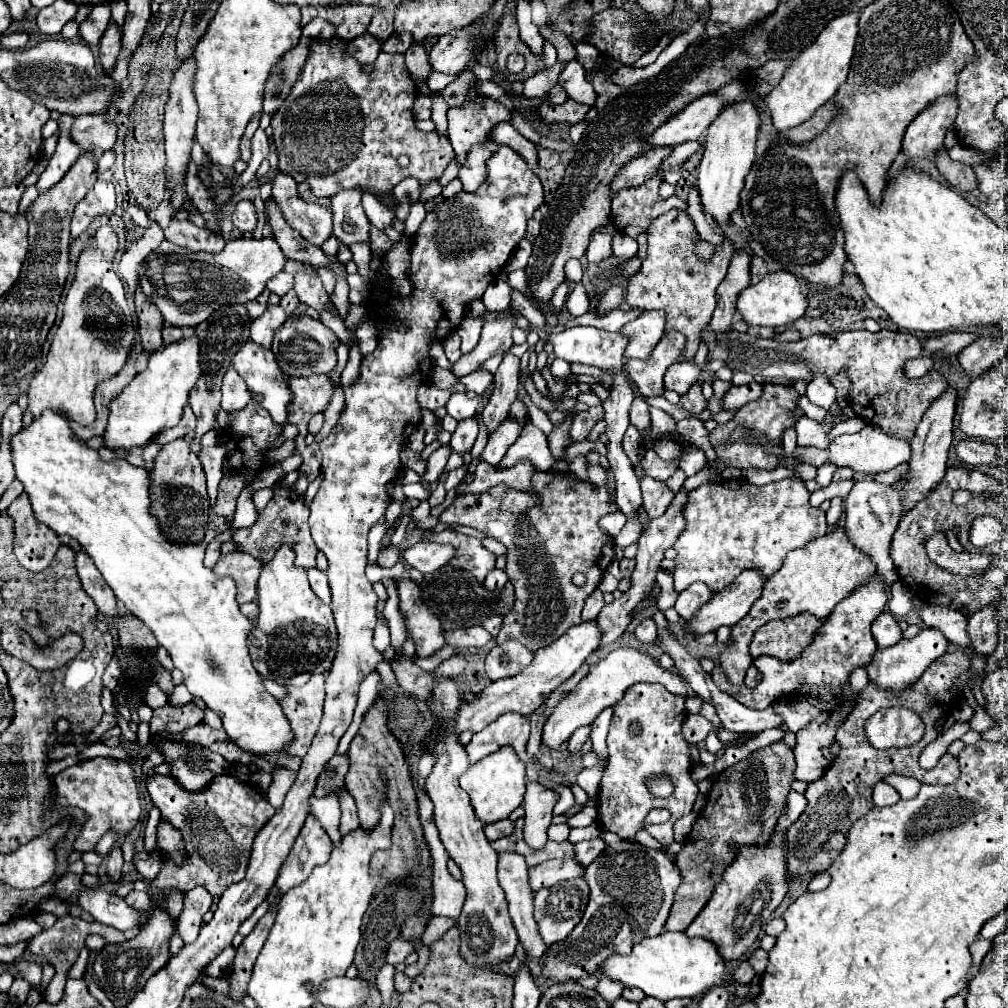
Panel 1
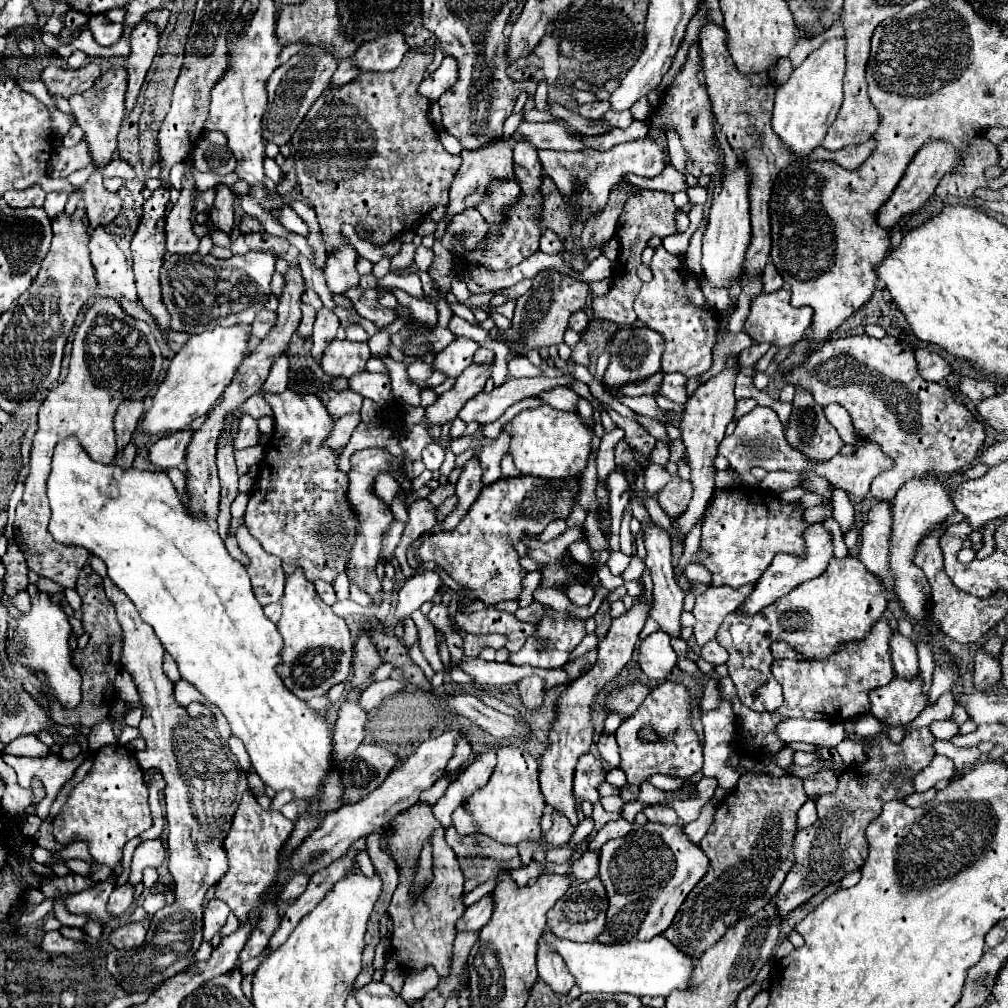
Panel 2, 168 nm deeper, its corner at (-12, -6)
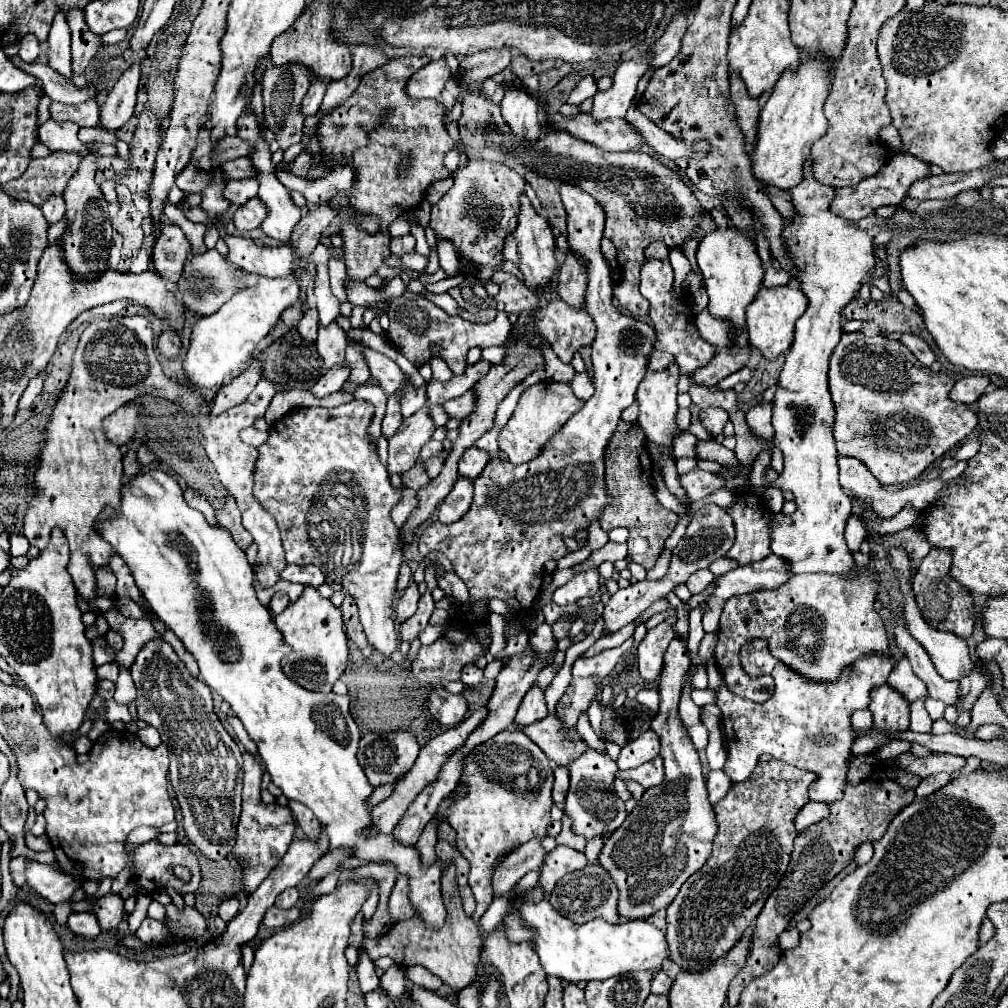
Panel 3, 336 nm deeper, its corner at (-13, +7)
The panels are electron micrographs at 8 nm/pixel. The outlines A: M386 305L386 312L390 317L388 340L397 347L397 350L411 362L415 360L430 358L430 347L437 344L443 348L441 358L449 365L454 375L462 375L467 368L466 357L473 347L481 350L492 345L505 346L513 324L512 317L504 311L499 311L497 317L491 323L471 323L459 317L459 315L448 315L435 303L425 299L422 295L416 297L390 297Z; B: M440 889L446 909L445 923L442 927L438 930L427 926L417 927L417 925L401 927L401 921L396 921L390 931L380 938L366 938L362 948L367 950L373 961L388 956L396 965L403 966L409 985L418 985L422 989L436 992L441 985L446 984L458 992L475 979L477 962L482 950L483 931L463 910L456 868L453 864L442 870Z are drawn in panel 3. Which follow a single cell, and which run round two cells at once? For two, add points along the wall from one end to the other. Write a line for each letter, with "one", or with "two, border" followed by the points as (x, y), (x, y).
A: one
B: two, border (405, 968), (414, 964), (422, 965), (433, 972), (444, 983)

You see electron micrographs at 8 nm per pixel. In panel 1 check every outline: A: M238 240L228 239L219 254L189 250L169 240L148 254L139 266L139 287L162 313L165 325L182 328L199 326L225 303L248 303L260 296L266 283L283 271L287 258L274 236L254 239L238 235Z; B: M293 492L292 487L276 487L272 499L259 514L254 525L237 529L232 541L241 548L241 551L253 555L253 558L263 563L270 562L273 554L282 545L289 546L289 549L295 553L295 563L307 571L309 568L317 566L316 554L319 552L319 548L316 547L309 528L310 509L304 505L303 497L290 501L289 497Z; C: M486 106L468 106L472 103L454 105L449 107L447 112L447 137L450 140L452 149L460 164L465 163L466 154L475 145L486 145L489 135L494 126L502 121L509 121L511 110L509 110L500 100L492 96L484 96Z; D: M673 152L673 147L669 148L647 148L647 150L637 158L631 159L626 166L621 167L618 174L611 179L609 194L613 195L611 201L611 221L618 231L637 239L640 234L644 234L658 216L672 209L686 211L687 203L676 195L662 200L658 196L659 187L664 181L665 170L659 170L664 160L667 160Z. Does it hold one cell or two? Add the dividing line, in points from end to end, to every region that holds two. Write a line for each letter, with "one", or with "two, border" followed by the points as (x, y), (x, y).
A: one
B: one
C: one
D: two, border (659, 171), (640, 185), (621, 188), (612, 194)

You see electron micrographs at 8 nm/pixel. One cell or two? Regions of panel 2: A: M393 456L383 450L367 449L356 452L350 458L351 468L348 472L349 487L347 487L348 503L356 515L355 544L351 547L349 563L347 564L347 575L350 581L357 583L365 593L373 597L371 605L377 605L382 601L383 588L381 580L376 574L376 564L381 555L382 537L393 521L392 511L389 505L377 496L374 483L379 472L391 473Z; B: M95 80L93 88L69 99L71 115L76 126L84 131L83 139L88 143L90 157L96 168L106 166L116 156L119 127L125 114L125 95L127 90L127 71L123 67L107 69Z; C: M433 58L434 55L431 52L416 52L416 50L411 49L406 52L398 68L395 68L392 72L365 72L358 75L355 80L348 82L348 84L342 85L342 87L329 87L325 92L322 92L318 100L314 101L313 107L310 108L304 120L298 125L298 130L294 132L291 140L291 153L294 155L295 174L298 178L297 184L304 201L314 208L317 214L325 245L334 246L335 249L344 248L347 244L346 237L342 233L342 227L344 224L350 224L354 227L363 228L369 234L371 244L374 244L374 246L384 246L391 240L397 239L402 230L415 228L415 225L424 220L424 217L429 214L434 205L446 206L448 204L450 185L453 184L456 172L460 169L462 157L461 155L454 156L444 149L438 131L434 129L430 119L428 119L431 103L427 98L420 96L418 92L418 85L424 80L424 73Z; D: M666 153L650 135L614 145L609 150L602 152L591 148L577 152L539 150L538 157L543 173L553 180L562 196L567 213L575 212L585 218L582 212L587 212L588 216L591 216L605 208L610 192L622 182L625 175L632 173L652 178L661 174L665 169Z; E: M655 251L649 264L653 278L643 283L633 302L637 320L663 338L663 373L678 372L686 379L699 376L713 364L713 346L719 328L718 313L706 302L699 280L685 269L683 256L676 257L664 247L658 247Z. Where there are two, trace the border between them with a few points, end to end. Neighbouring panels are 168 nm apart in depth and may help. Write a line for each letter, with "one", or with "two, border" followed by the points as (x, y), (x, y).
A: one
B: one
C: one
D: one
E: one

